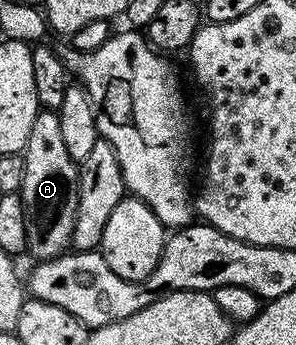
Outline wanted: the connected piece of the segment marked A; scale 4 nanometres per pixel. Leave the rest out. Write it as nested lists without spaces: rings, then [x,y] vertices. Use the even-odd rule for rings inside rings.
[[[42,109],[32,119],[32,132],[22,153],[24,159],[24,183],[22,202],[28,221],[26,253],[34,256],[35,262],[50,261],[60,257],[71,248],[70,233],[74,229],[78,206],[79,162],[68,155],[64,135],[60,131],[60,119],[53,109]]]

